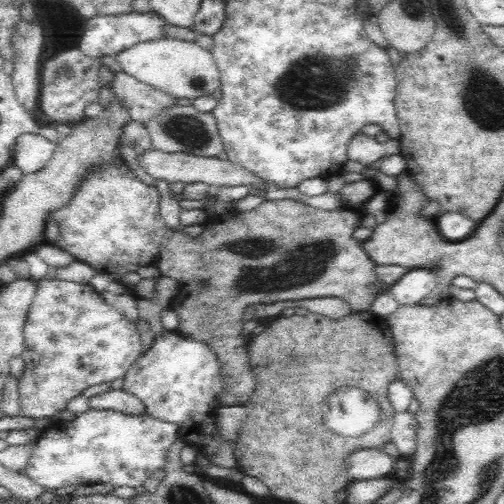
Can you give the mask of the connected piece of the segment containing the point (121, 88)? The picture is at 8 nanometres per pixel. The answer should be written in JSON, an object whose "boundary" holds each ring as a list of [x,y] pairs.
{"boundary":[[[124,72],[116,73],[111,89],[129,110],[132,122],[144,126],[166,108],[177,105],[172,96],[149,87],[148,84],[140,83],[140,80]]]}

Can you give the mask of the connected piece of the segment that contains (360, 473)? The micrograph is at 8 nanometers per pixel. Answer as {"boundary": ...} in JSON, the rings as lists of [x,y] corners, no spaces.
{"boundary":[[[380,447],[364,448],[348,456],[347,473],[354,480],[390,476],[394,473],[396,462],[396,458],[385,453]]]}

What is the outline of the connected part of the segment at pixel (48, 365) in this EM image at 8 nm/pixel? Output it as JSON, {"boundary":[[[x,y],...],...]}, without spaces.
{"boundary":[[[54,278],[40,279],[36,283],[36,286],[36,292],[33,296],[32,304],[23,326],[24,346],[26,347],[26,350],[24,350],[24,354],[21,356],[24,361],[24,370],[21,372],[18,379],[20,403],[19,414],[30,418],[53,418],[56,412],[66,409],[66,404],[68,404],[74,396],[80,395],[85,388],[102,382],[112,382],[112,380],[124,376],[124,374],[128,372],[128,368],[130,368],[134,362],[138,361],[142,355],[142,341],[136,330],[136,323],[132,323],[132,321],[126,319],[126,317],[116,310],[116,308],[106,303],[106,301],[100,296],[100,293],[91,285]]]}

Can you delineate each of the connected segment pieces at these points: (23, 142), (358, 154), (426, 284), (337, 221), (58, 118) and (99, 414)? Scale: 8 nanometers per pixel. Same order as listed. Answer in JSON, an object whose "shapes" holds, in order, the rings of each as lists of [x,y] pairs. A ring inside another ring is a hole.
{"shapes":[[[[28,133],[16,140],[12,162],[24,175],[42,170],[54,154],[56,146],[38,134]]],[[[359,133],[350,140],[347,148],[348,160],[360,162],[364,166],[373,166],[384,156],[401,154],[400,144],[396,139],[389,139],[386,143],[376,142],[374,137]]],[[[410,269],[387,288],[399,305],[421,302],[425,297],[435,295],[437,289],[437,274],[428,269]]],[[[290,198],[284,200],[266,200],[263,204],[260,204],[254,210],[248,210],[245,212],[238,212],[235,208],[231,211],[222,214],[221,216],[215,215],[209,212],[207,219],[204,222],[204,230],[195,238],[190,237],[186,232],[178,229],[174,231],[172,229],[167,229],[166,234],[164,234],[160,245],[160,260],[159,260],[159,272],[162,275],[166,275],[174,278],[181,284],[181,291],[178,295],[172,299],[170,308],[176,312],[178,316],[178,326],[175,331],[179,332],[182,336],[189,338],[190,340],[197,340],[198,342],[203,342],[207,344],[210,349],[216,353],[216,359],[220,363],[220,370],[223,373],[223,383],[225,384],[225,389],[220,392],[220,394],[215,398],[215,407],[220,405],[243,405],[254,392],[254,387],[256,386],[256,379],[254,373],[249,367],[249,357],[247,342],[250,340],[250,335],[243,335],[241,333],[242,316],[245,314],[246,310],[251,304],[272,304],[272,302],[284,302],[291,300],[302,300],[305,298],[324,298],[327,296],[334,296],[336,298],[342,298],[348,302],[352,307],[354,312],[368,311],[371,307],[374,299],[382,291],[376,287],[376,282],[379,282],[378,276],[374,271],[377,264],[370,259],[370,255],[364,251],[362,247],[362,241],[358,241],[352,234],[354,231],[361,226],[362,217],[357,214],[356,211],[348,210],[338,210],[338,211],[326,211],[320,208],[313,208],[308,206],[308,204],[303,203],[299,200],[292,200]]],[[[78,47],[65,50],[54,58],[41,62],[40,110],[44,113],[44,124],[76,125],[86,120],[85,107],[98,102],[99,92],[103,90],[98,81],[98,70],[102,63],[99,59],[86,56]]],[[[88,409],[76,415],[71,421],[54,420],[49,424],[48,430],[44,430],[44,432],[40,433],[40,436],[36,438],[36,448],[34,452],[32,452],[30,460],[27,462],[25,474],[36,482],[36,484],[51,489],[64,488],[64,486],[72,485],[77,486],[79,484],[113,484],[114,486],[131,486],[136,488],[137,486],[143,485],[146,479],[156,470],[164,468],[168,449],[174,444],[177,438],[178,423],[161,421],[148,414],[128,414],[117,410]]]]}

